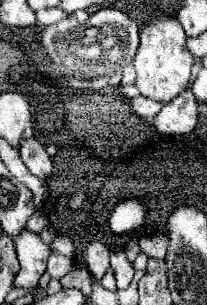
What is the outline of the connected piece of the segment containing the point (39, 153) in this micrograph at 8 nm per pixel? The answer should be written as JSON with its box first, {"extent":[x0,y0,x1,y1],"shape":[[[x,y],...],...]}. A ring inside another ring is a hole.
{"extent":[20,139,50,177],"shape":[[[24,139],[24,143],[20,143],[20,157],[36,177],[50,177],[50,157],[46,153],[46,147],[38,139]]]}

